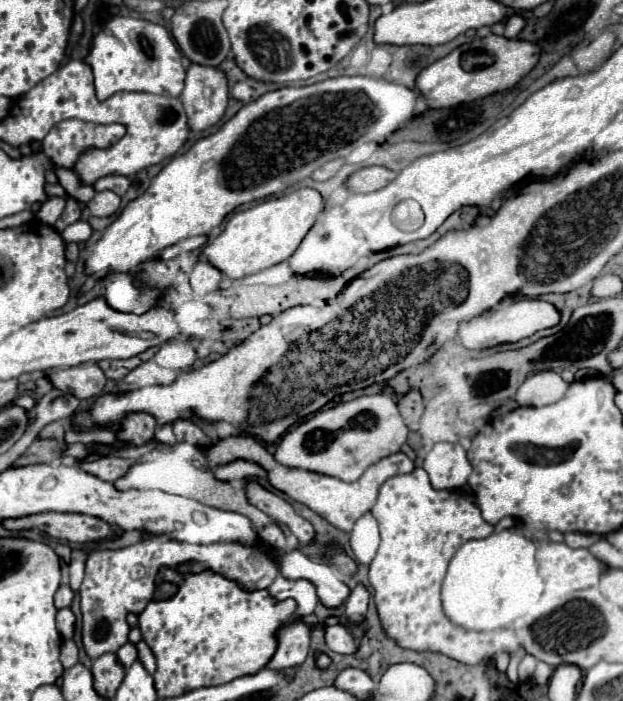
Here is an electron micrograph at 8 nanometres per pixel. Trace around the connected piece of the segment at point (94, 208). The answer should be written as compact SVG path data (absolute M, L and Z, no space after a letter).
M101 191L89 201L89 211L93 217L111 217L119 209L119 201L119 195L113 191Z

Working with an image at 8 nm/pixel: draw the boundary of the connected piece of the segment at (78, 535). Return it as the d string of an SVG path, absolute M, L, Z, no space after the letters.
M39 513L29 517L17 517L17 521L5 521L3 527L9 531L39 529L55 539L69 543L89 543L99 541L109 533L109 525L97 517L79 513Z

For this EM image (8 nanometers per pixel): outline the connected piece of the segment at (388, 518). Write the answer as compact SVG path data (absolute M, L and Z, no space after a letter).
M417 467L413 473L391 477L383 483L377 503L371 509L379 523L381 545L369 563L369 583L385 633L403 649L433 651L447 655L463 665L479 665L495 653L513 655L519 649L519 639L513 629L499 631L469 631L453 625L439 601L439 589L447 565L455 551L471 539L489 537L493 525L483 521L479 507L471 497L459 491L435 491L429 485L427 473Z

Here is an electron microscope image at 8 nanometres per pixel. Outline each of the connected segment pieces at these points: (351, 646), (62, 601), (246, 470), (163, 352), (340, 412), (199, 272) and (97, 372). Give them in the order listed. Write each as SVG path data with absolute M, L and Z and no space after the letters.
M331 615L325 619L325 645L335 653L353 653L357 643L345 625L341 625L341 617Z
M61 585L61 587L57 589L57 593L55 593L55 605L57 605L57 609L69 607L71 599L73 599L73 591L71 591L71 587L69 587L69 585Z
M233 461L227 465L213 467L213 477L219 481L241 481L241 479L261 479L265 471L251 461Z
M167 341L163 343L157 353L155 359L159 363L163 363L165 367L173 367L173 369L187 369L195 363L195 351L191 345L181 343L181 341Z
M364 394L337 407L321 409L307 421L289 429L277 443L275 459L287 467L307 469L353 483L369 465L397 453L407 441L407 433L409 429L405 427L391 394Z
M199 261L193 271L191 271L191 289L197 295L207 295L211 291L219 289L219 281L221 281L221 271L217 271L211 263L207 261Z
M83 363L65 369L47 369L43 371L43 377L47 377L55 389L61 389L63 393L73 393L73 397L77 399L89 399L99 395L107 381L97 363Z

